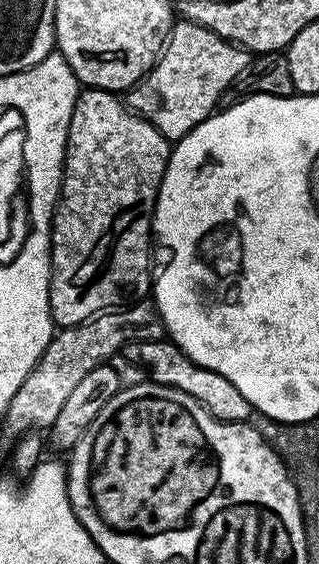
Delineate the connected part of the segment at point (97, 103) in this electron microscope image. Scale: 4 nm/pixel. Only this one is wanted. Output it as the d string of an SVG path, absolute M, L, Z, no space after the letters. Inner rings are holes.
M84 89L75 102L75 111L71 117L71 127L67 133L67 157L63 163L63 185L59 201L55 207L55 220L51 227L51 314L55 318L56 327L79 326L87 319L119 308L124 305L126 298L136 294L143 298L152 293L153 270L151 274L151 242L153 246L153 231L151 219L155 217L155 201L161 188L161 180L165 176L165 168L171 159L172 143L157 129L152 122L148 122L141 114L136 114L122 97L116 96L109 90Z

